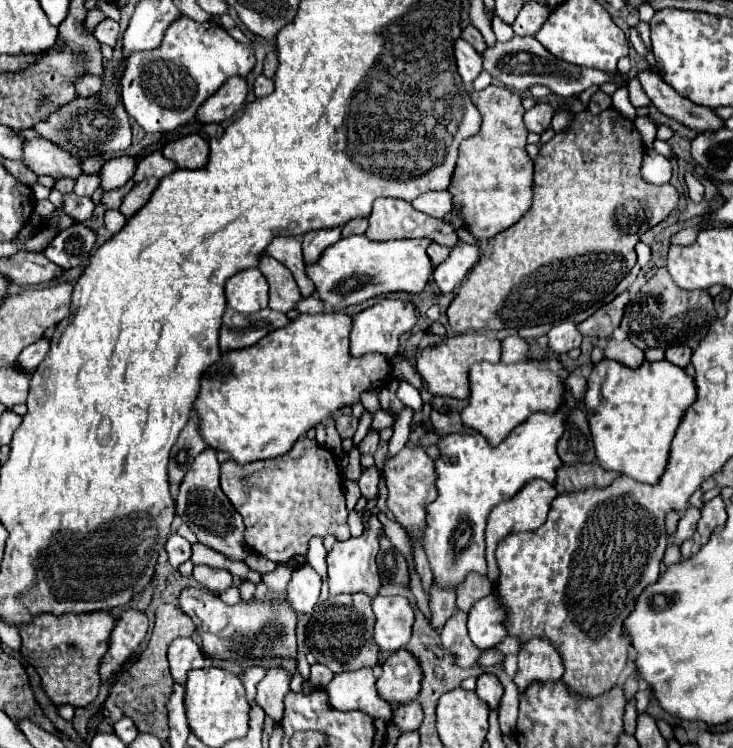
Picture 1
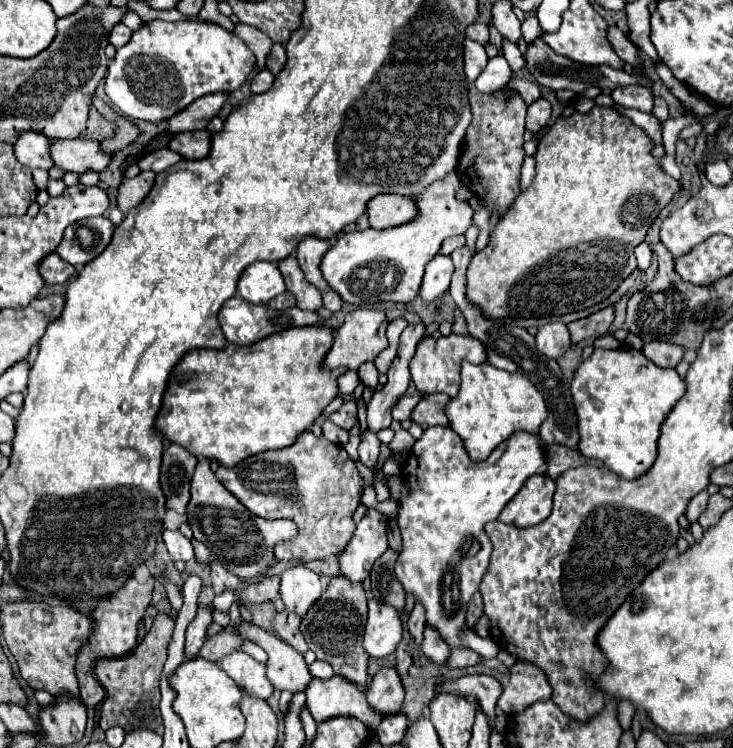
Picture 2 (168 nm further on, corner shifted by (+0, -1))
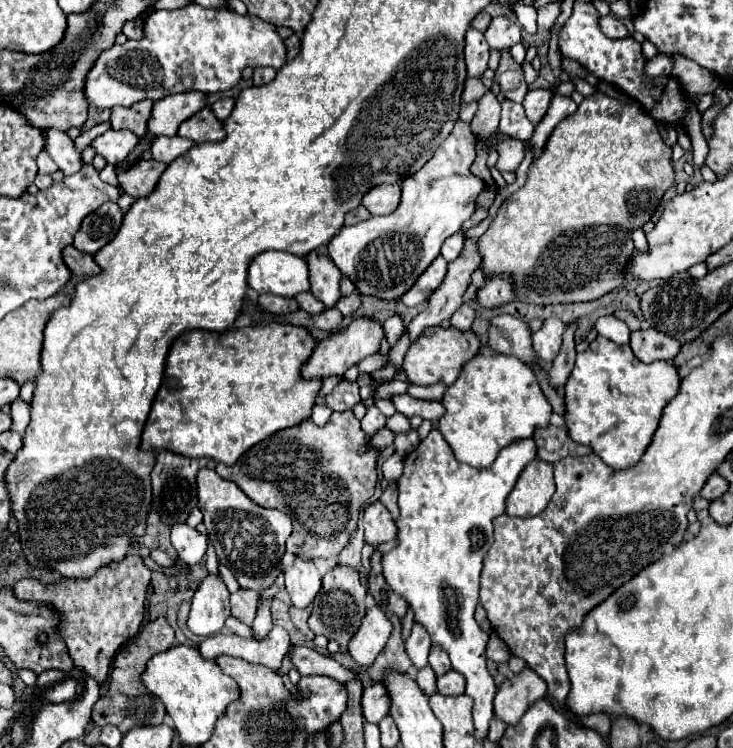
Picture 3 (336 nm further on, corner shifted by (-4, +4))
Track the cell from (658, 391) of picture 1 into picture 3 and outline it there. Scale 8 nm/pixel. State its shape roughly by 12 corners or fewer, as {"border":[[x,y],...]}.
{"border":[[606,337],[564,385],[568,435],[636,465],[680,391],[670,361]]}

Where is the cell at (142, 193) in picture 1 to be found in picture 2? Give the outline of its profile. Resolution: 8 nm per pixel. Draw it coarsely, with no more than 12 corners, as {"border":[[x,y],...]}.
{"border":[[156,172],[124,178],[118,208],[128,214],[154,186]]}

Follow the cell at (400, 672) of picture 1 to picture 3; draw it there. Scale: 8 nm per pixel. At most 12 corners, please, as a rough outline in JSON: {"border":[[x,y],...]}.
{"border":[[384,683],[364,687],[362,711],[366,721],[380,723],[390,699]]}

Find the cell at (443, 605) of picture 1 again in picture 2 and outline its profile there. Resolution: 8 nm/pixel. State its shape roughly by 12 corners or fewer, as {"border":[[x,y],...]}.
{"border":[[424,630],[422,652],[434,664],[444,664],[450,648]]}

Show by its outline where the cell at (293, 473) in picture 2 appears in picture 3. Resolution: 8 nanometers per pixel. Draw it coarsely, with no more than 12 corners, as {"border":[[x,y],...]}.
{"border":[[352,411],[302,421],[216,473],[290,515],[286,551],[338,555],[374,495]]}

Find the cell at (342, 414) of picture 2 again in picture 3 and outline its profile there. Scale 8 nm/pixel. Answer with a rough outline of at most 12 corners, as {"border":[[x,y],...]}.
{"border":[[340,381],[324,403],[350,411],[360,403],[358,383]]}

